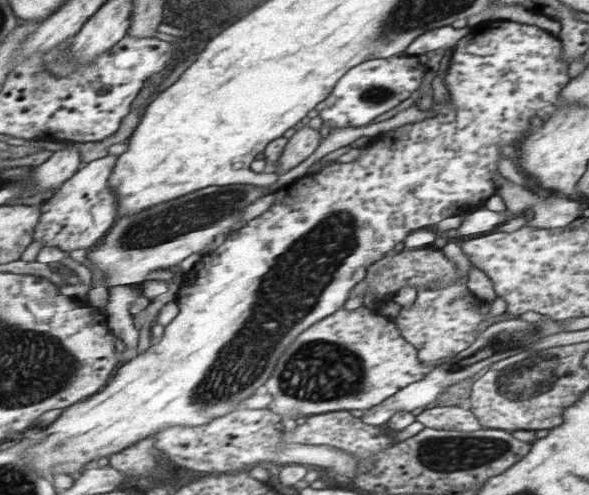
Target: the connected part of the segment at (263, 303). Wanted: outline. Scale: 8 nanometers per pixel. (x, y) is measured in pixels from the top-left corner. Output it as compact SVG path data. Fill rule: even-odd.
M508 20L471 26L469 32L458 41L458 45L454 47L454 53L450 57L450 65L448 65L448 71L446 71L446 77L444 77L446 79L446 89L450 93L450 103L432 107L438 113L436 119L430 117L430 119L424 119L424 121L418 121L418 123L400 125L398 129L388 131L384 137L376 137L372 145L368 145L360 151L360 157L356 161L344 163L344 165L334 163L330 167L324 167L322 171L318 170L318 173L309 173L302 178L298 178L286 186L286 189L274 191L278 193L278 203L270 211L266 211L258 219L248 221L246 227L228 234L222 245L214 250L214 253L203 255L204 259L194 264L196 267L192 269L192 273L188 273L186 279L183 278L175 299L179 307L179 313L164 327L164 333L159 343L150 346L143 354L120 365L120 369L116 371L116 377L112 378L110 383L102 388L100 392L86 398L86 401L80 401L78 405L68 407L44 431L44 435L48 435L48 437L44 437L42 443L27 447L25 459L30 461L30 465L34 465L34 469L38 469L38 473L42 473L42 477L52 477L52 475L60 475L60 473L62 475L76 475L90 461L96 461L96 459L102 459L102 457L112 457L114 453L120 453L120 451L136 445L138 441L148 439L148 437L152 437L156 433L168 429L168 427L178 427L178 425L198 427L198 425L206 425L206 423L210 423L218 417L224 417L224 415L236 411L246 397L257 393L256 389L262 387L272 377L272 371L276 369L278 359L286 353L286 349L296 341L296 337L300 333L312 328L316 321L320 321L332 312L336 312L336 309L344 303L348 291L356 283L361 283L362 279L365 279L366 268L369 267L370 263L373 264L374 261L378 261L386 251L390 251L398 241L402 241L412 229L434 225L434 223L446 219L444 215L460 215L460 213L466 211L466 207L470 207L470 205L474 207L480 201L484 201L488 195L494 193L492 176L498 174L494 161L500 157L500 153L498 153L498 147L490 147L490 145L508 145L510 141L518 139L522 135L520 131L528 129L528 117L536 115L536 109L542 109L544 105L554 103L558 91L562 91L562 88L566 87L571 79L568 77L569 63L562 55L563 51L560 51L562 49L560 47L561 43L558 43L554 37L556 36L540 29L538 26L524 25ZM450 159L490 159L490 161L450 161Z

